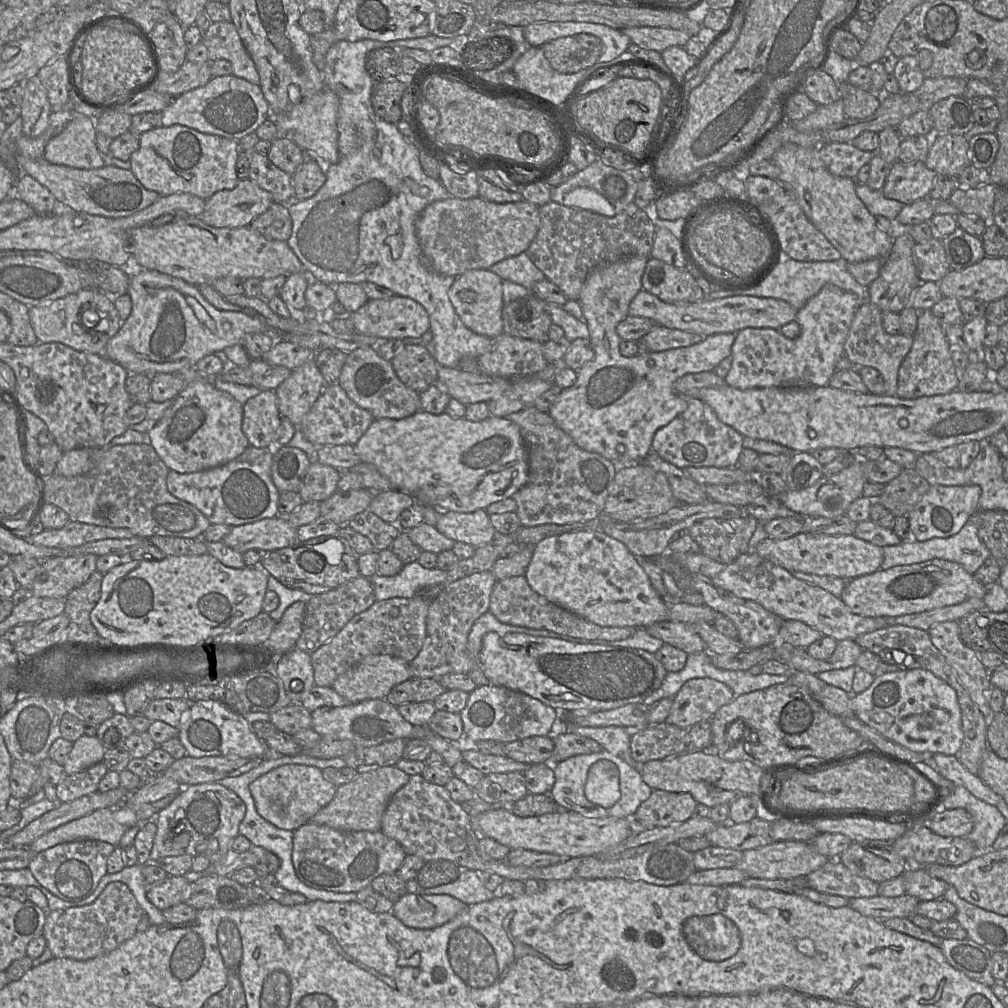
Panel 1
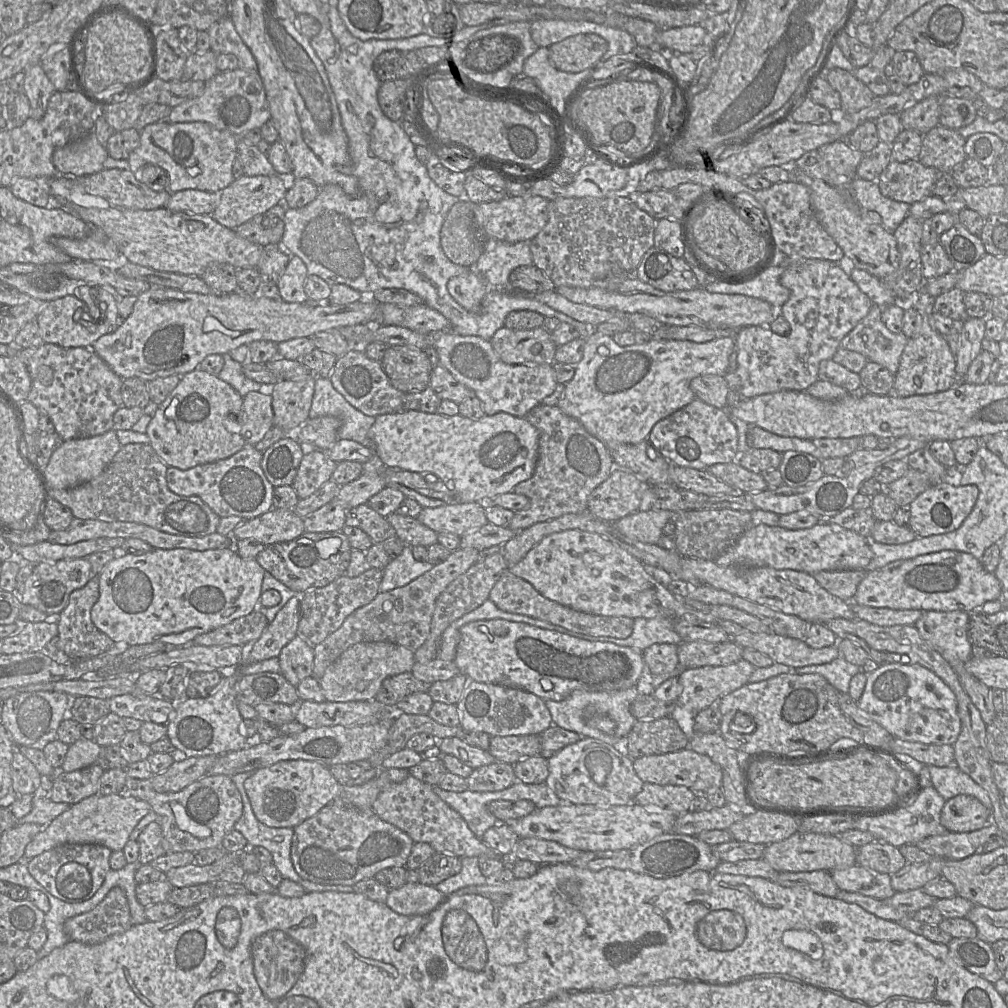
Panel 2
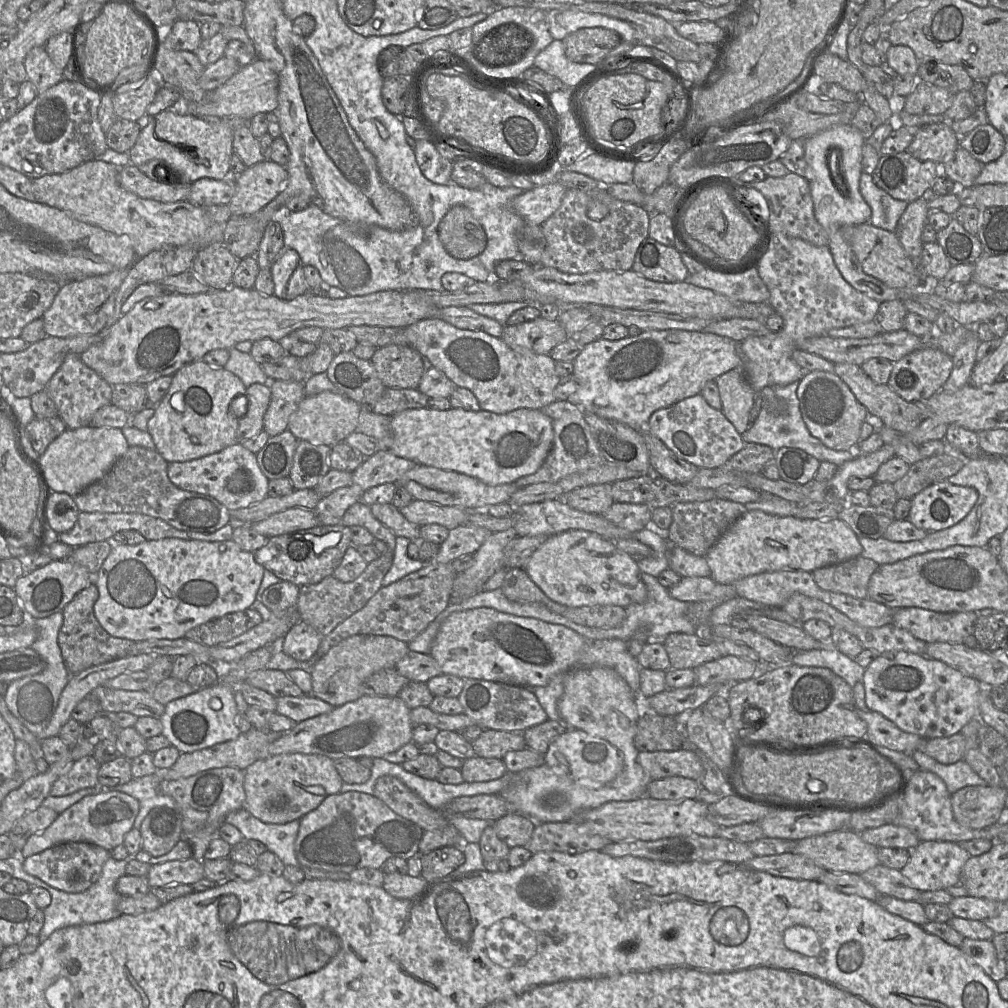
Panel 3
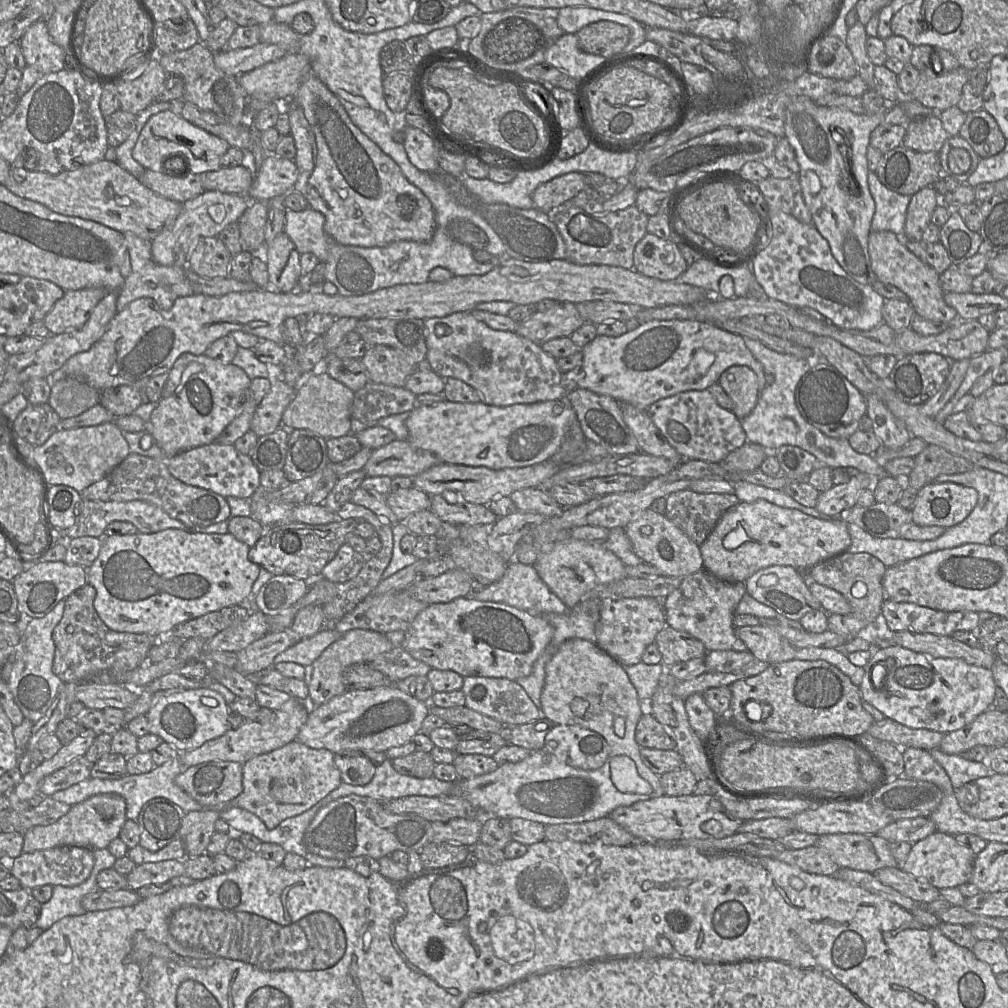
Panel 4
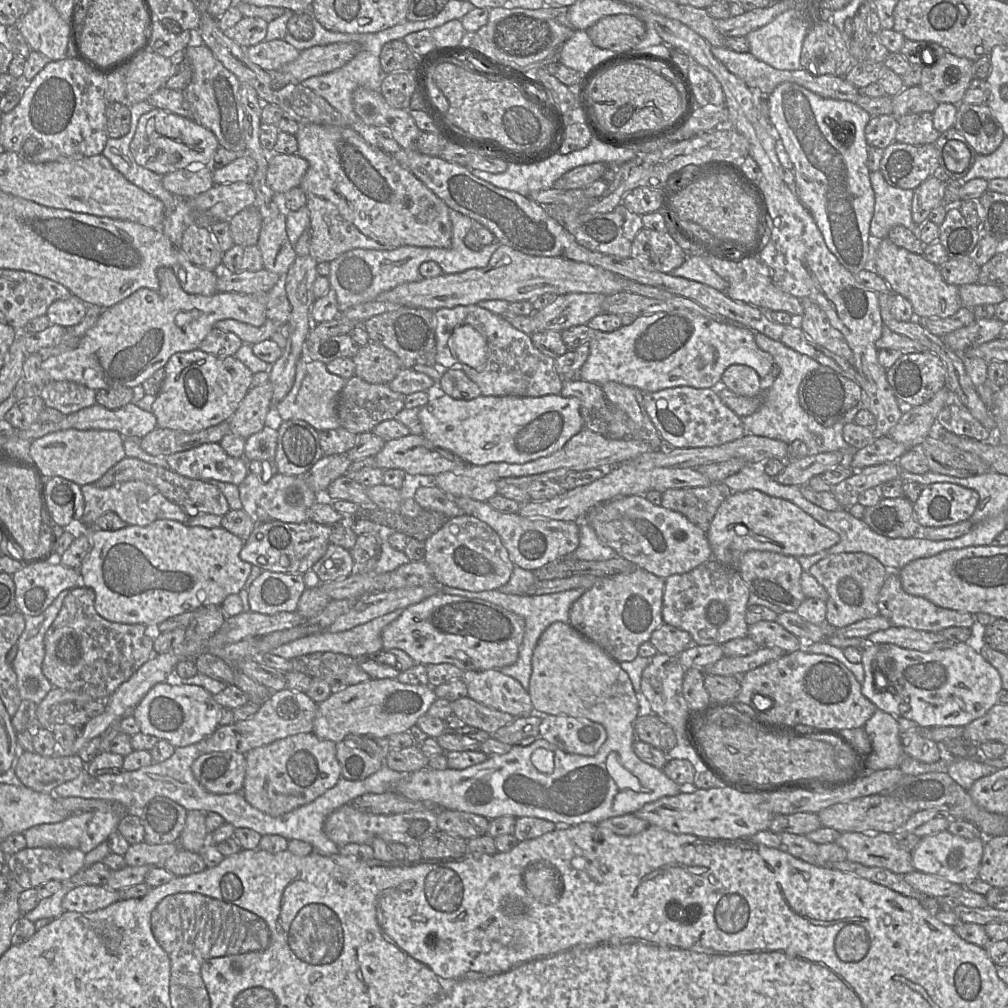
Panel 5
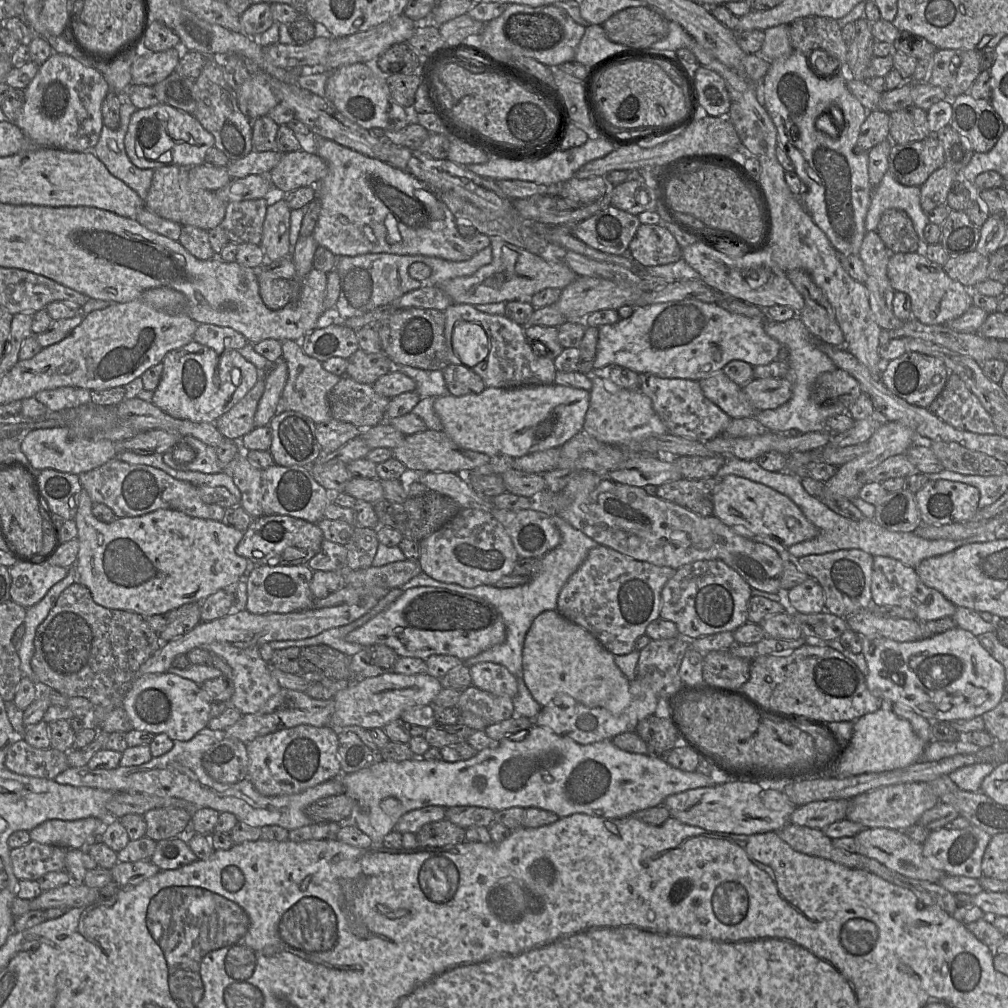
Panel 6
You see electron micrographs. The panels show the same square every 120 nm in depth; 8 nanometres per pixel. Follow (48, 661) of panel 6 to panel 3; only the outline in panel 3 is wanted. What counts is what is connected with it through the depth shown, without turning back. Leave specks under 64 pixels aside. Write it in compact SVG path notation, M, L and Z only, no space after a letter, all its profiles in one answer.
M94 583L80 591L63 609L63 623L58 634L58 644L64 664L70 675L90 667L126 657L134 641L108 634L94 615L94 604L99 596Z

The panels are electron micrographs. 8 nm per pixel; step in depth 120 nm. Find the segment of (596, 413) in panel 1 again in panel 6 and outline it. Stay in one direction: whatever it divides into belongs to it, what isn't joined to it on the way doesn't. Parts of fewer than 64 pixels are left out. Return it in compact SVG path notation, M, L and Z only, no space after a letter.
M686 298L634 308L629 318L598 326L593 369L616 364L637 374L699 381L723 371L733 360L745 361L752 367L767 365L782 348L765 332L763 320L729 312L716 303Z

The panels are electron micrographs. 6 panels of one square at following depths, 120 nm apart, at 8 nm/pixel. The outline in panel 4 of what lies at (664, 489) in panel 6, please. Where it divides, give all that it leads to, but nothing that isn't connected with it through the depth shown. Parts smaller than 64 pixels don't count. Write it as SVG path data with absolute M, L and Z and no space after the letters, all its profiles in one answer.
M691 489L673 492L666 500L665 516L697 545L707 539L729 508L740 503L736 494L698 493Z

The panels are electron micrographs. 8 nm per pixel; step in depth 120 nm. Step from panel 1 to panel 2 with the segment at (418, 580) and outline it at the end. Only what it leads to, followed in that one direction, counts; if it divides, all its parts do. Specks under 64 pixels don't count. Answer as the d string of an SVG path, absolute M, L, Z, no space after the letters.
M405 545L402 553L391 559L383 570L379 591L387 592L403 587L428 572L432 567L433 565L428 562L415 560L412 554L412 546Z

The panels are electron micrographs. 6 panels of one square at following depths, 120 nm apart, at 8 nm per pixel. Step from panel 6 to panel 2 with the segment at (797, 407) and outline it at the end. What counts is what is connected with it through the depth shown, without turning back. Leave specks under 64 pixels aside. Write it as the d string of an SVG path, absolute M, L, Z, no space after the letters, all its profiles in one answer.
M749 425L746 440L752 448L776 450L780 453L786 451L799 451L822 460L822 455L813 441L797 437L784 437L769 432L757 425Z

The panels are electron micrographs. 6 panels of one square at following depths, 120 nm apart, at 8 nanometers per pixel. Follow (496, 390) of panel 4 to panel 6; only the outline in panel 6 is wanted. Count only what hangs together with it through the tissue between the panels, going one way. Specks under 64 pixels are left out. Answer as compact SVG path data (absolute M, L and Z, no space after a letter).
M451 304L443 314L445 316L444 336L450 364L465 366L463 363L457 363L457 358L450 357L452 352L451 330L454 326L461 322L472 322L484 329L490 343L490 351L488 357L472 367L471 370L483 379L487 388L513 388L554 383L557 372L554 360L537 355L532 350L526 340L524 327L521 325L509 320L504 315L486 314L468 304Z

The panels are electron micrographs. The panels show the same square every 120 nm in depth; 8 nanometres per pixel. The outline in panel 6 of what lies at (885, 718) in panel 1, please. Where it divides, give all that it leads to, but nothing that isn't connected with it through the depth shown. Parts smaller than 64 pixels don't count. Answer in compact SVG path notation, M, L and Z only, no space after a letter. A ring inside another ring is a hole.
M956 626L914 642L867 638L864 638L862 650L868 666L866 684L871 694L884 702L908 707L932 722L982 716L1003 700L1007 684L1005 669L969 631ZM890 670L902 675L903 685L893 680Z

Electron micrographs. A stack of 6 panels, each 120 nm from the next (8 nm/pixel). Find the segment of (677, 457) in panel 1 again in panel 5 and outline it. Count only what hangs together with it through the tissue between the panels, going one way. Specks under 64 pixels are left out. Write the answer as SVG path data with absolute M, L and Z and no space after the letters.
M678 386L644 393L643 398L651 422L670 448L714 447L739 439L746 433L743 418L721 401L715 388Z

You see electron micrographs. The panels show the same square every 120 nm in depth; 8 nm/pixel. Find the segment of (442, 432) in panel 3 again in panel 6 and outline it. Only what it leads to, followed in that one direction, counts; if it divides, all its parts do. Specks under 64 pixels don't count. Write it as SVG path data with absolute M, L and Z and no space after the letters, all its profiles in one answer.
M553 383L513 388L486 387L479 394L464 396L446 394L437 397L433 407L442 423L442 431L460 447L487 454L490 457L507 455L518 458L533 452L559 448L582 432L589 403L590 391Z

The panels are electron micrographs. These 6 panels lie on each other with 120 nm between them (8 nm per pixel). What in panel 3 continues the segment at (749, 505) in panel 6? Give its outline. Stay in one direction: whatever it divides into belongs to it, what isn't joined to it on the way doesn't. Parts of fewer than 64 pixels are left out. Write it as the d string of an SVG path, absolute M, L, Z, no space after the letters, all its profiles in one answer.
M747 510L704 557L714 581L733 584L765 572L798 570L812 573L816 569L861 556L862 550L857 535L839 518L801 519L796 516L769 515L761 510Z

